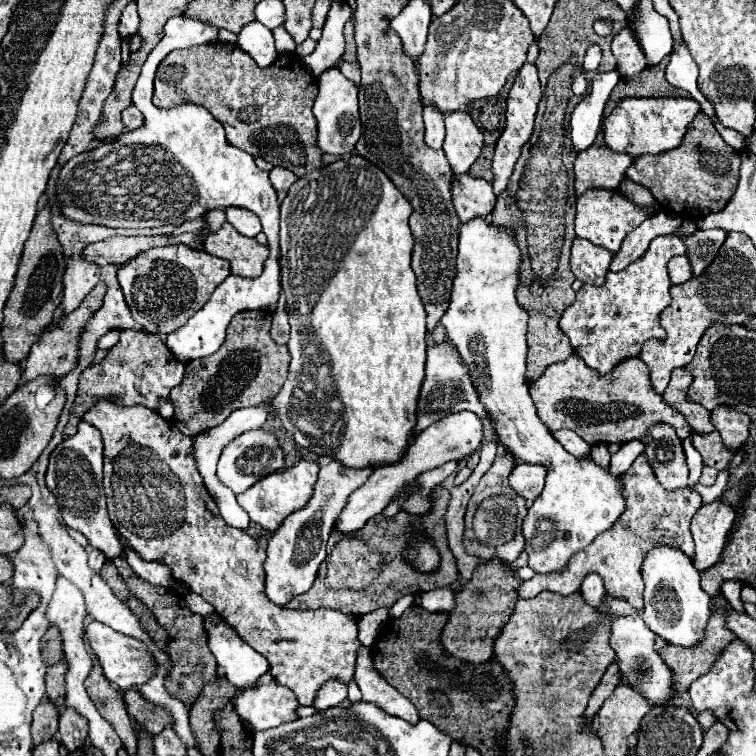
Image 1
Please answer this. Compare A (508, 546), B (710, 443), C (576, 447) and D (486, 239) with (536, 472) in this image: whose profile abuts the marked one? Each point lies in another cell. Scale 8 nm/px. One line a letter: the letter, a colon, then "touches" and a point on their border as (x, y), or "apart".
A: touches (508, 480)
B: apart
C: apart
D: touches (545, 476)

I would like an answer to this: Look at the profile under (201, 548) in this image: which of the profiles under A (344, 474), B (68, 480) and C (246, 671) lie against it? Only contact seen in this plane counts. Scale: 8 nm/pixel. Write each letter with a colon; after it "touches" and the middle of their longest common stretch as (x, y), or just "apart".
A: touches (264, 584)
B: touches (102, 479)
C: touches (244, 640)

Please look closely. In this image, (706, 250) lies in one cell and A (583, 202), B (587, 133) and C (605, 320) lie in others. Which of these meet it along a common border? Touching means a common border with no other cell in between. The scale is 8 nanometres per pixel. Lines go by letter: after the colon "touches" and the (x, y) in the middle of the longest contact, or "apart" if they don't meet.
A: apart
B: apart
C: touches (684, 245)

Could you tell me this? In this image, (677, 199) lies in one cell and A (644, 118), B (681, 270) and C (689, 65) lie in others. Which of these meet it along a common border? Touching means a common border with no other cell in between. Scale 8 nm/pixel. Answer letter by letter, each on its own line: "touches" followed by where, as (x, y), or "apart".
A: touches (673, 147)
B: apart
C: touches (706, 115)

